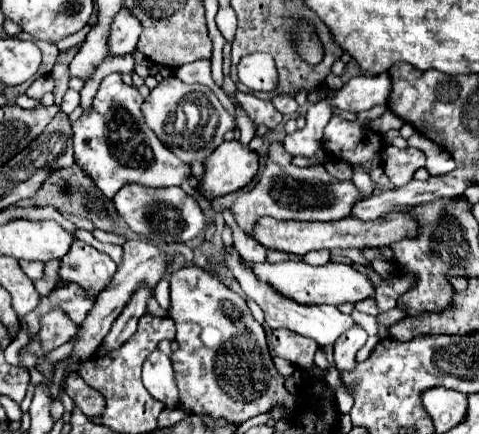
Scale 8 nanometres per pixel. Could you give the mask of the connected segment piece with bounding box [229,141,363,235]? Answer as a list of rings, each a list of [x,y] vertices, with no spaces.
[[[273,141],[267,149],[265,171],[259,177],[259,183],[241,193],[235,203],[229,207],[237,225],[251,235],[259,217],[271,215],[275,219],[295,219],[295,221],[337,221],[351,215],[351,209],[363,195],[351,181],[339,181],[331,177],[325,167],[307,167],[299,169],[291,163],[291,155],[285,151],[281,141]]]

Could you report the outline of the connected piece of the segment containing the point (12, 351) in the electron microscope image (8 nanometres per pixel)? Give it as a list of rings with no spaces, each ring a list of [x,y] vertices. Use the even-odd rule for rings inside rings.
[[[21,331],[21,333],[17,335],[17,339],[5,349],[5,359],[7,359],[11,365],[17,365],[17,361],[19,361],[17,353],[25,347],[25,343],[27,343],[27,335],[25,335],[25,331]]]

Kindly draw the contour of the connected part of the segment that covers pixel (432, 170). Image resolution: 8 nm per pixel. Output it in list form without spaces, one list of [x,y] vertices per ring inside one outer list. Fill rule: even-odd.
[[[413,133],[413,135],[407,139],[407,143],[409,143],[411,147],[421,149],[421,151],[425,153],[429,175],[447,175],[447,173],[451,173],[451,171],[455,169],[455,161],[451,159],[451,155],[447,155],[445,149],[441,149],[441,147],[437,147],[435,143],[427,141],[427,139],[421,137],[419,133]]]

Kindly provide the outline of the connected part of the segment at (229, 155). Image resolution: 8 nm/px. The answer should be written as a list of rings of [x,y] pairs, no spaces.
[[[223,141],[213,155],[203,161],[199,193],[205,199],[215,199],[239,191],[255,177],[257,167],[257,153],[247,145],[241,145],[239,141]]]

